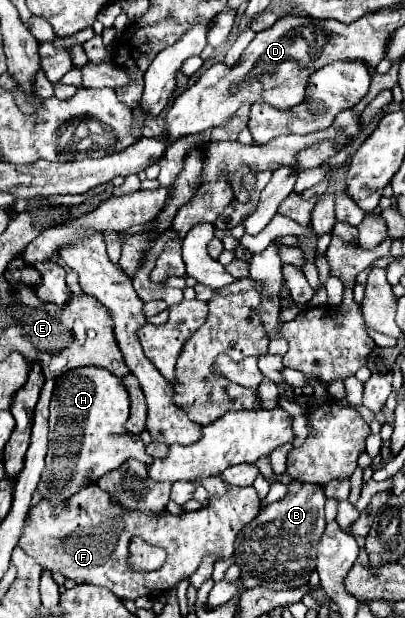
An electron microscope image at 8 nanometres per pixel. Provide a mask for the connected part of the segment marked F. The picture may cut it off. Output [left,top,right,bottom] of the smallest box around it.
[17,484,259,600]

